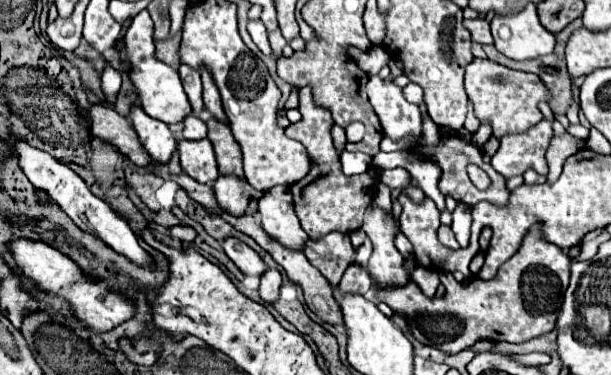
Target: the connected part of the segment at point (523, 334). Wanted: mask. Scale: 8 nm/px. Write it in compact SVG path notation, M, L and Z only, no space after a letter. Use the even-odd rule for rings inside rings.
M533 226L533 230L529 230L529 234L525 234L521 248L499 268L499 272L493 280L475 278L463 286L455 280L451 272L440 271L439 278L445 288L445 296L433 298L433 300L425 298L413 281L408 282L405 286L397 286L397 290L377 290L377 286L373 286L373 290L375 290L375 296L381 302L385 302L387 306L391 306L395 312L401 312L407 318L413 318L413 322L409 322L409 328L421 344L433 346L445 354L457 354L457 352L473 346L481 338L491 338L495 342L499 342L499 340L527 342L531 338L551 332L555 328L555 320L561 310L563 292L569 286L569 270L571 270L571 258L559 246L553 246L551 242L545 240L541 226Z

